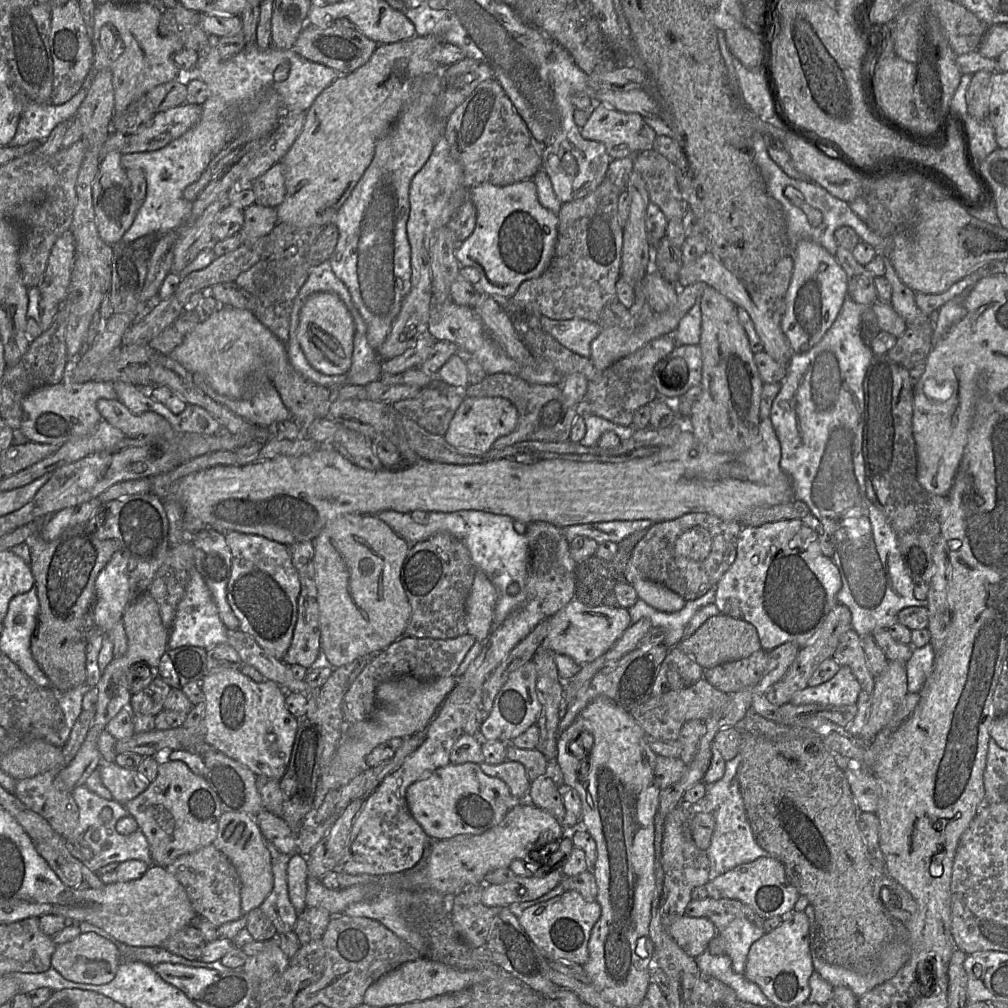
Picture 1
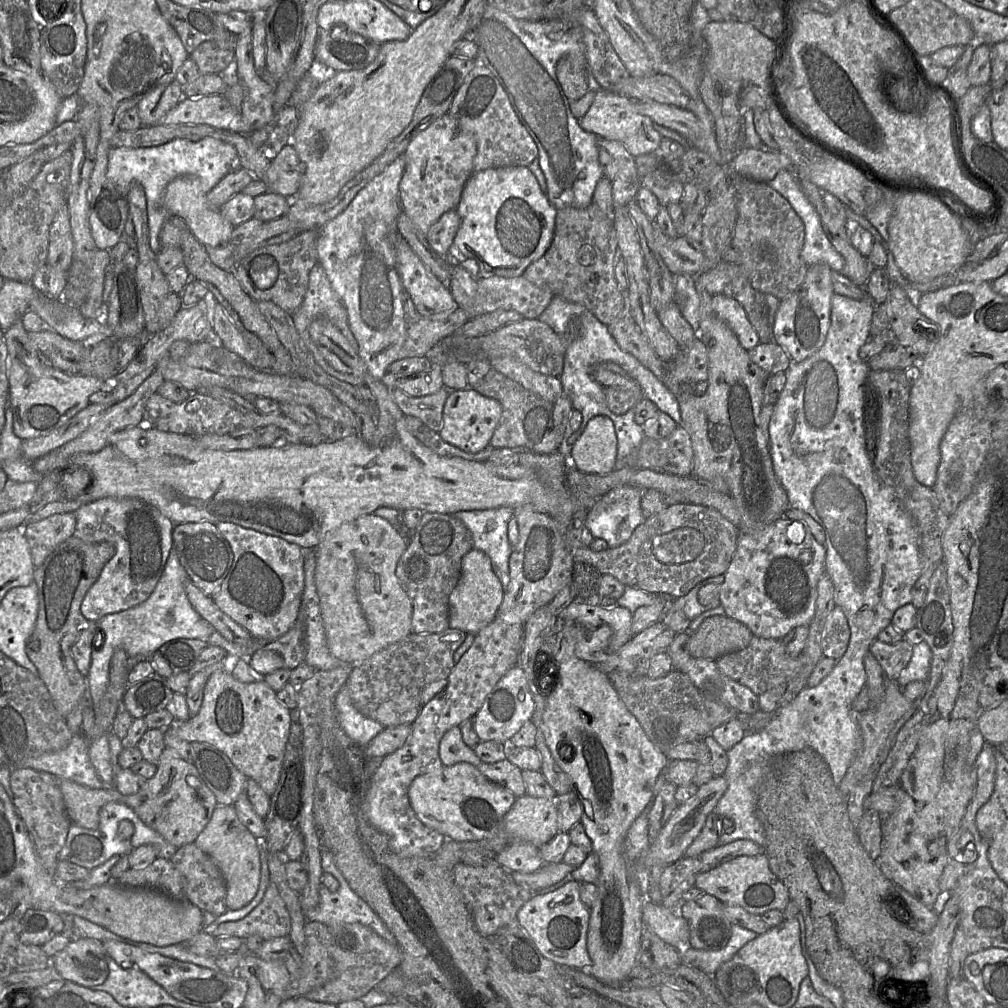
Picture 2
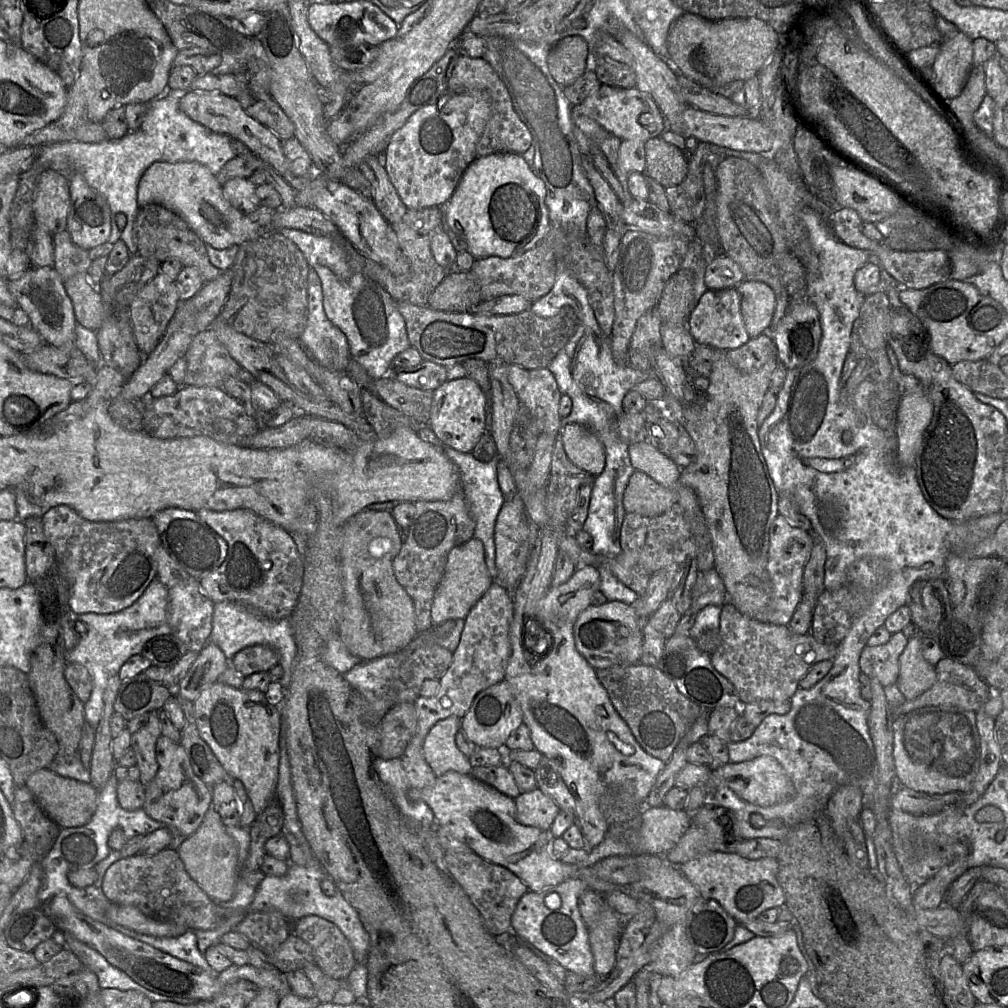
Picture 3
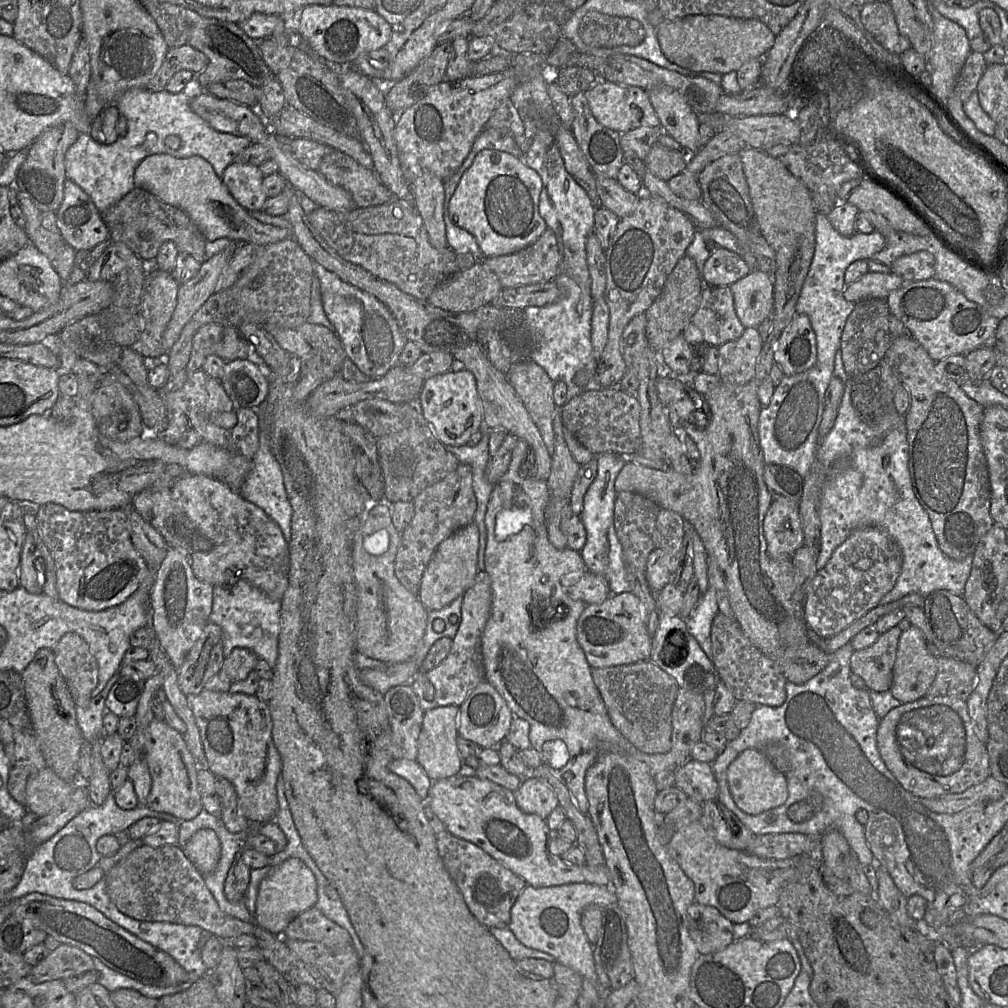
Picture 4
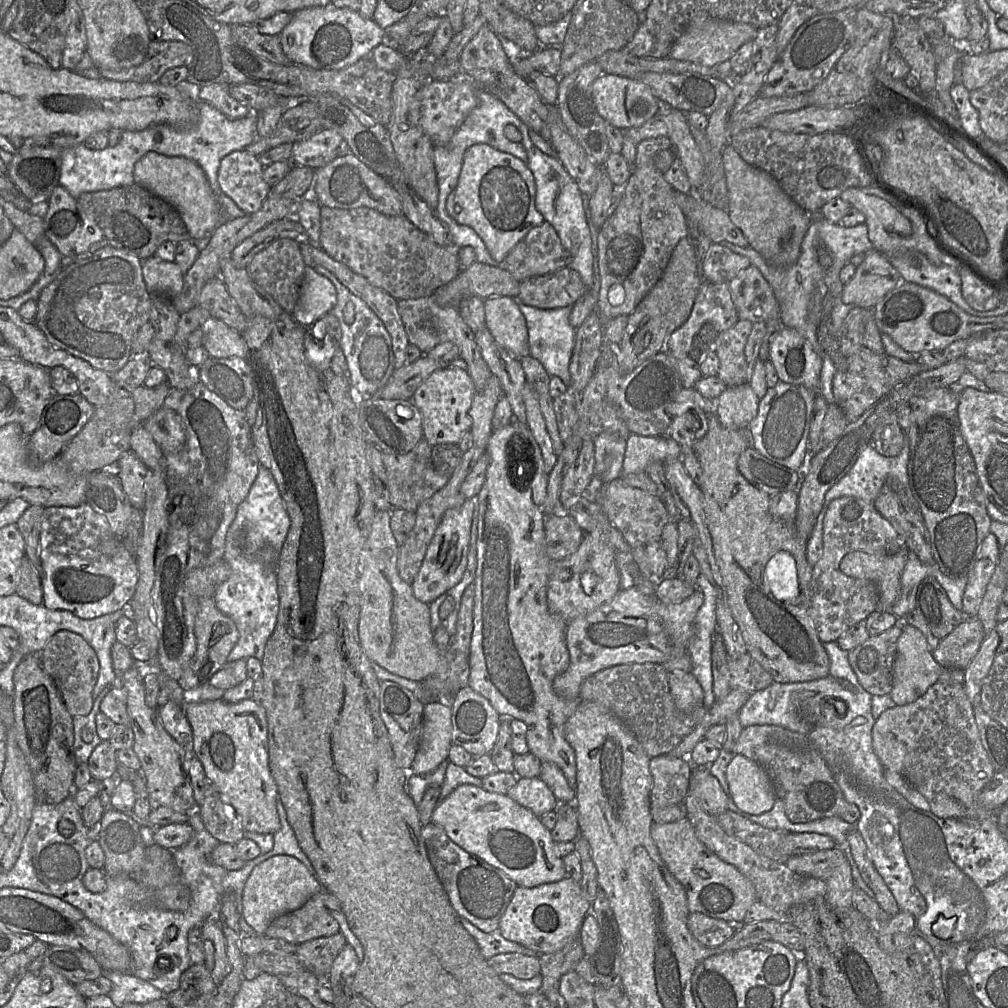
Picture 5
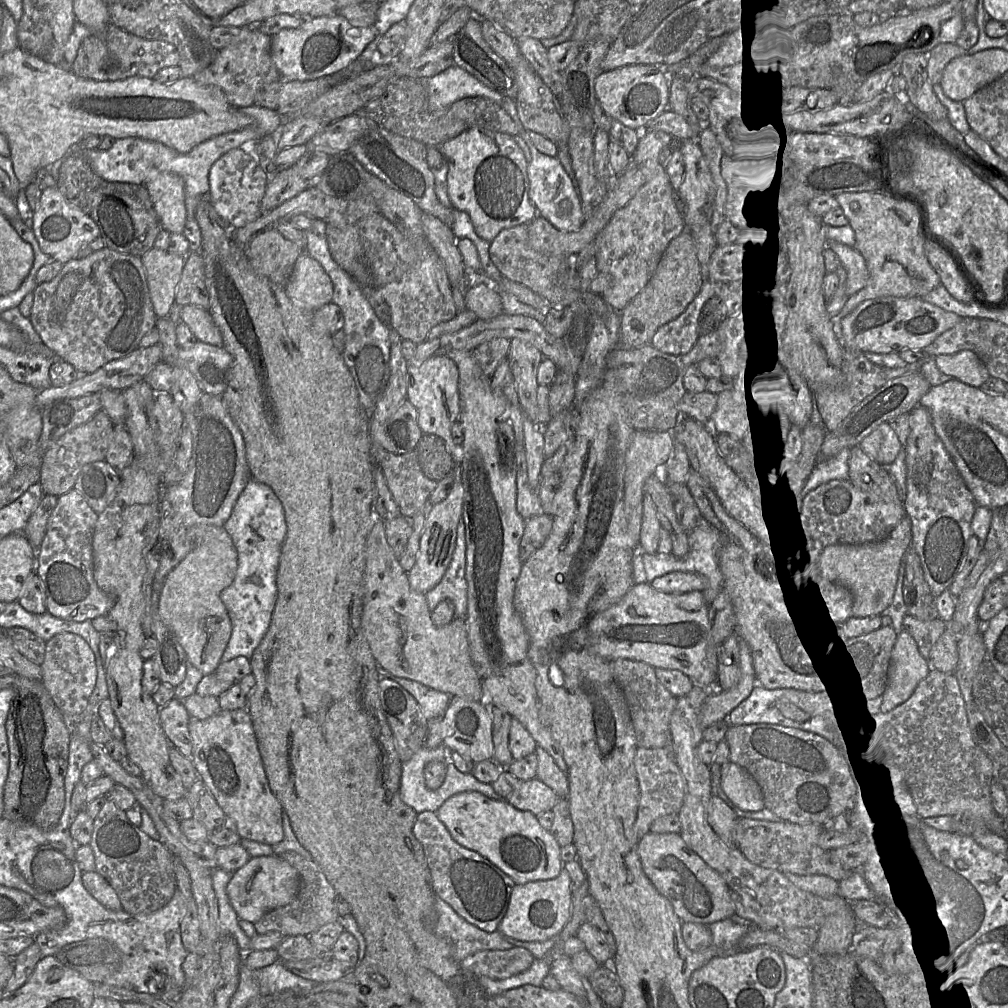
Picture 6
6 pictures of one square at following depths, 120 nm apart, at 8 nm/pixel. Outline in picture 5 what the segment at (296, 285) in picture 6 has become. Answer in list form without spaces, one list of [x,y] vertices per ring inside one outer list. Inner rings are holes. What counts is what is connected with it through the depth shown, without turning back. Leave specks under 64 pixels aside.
[[[306,266],[297,305],[291,313],[302,326],[308,326],[335,306],[337,291],[333,283],[318,274],[315,268]]]

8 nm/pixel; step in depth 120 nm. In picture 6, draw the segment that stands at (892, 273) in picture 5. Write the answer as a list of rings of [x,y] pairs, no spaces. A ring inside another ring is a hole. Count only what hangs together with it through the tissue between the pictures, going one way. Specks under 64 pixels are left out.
[[[827,240],[827,246],[839,257],[847,272],[845,292],[850,297],[864,288],[869,280],[869,271],[863,255],[854,246],[847,246],[833,240]]]

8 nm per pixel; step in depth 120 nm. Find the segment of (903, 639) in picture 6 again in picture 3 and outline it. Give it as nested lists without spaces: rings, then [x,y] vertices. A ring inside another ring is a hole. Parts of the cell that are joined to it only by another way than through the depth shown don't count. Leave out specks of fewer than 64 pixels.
[[[921,637],[908,639],[899,657],[897,686],[906,700],[912,700],[930,689],[936,680],[935,666],[922,655]]]

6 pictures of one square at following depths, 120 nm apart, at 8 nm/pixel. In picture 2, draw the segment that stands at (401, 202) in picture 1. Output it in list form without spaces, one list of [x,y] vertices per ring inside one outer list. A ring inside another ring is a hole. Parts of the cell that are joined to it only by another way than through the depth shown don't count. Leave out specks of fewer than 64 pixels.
[[[399,156],[368,182],[342,213],[317,230],[318,264],[323,267],[332,288],[347,310],[348,324],[358,343],[358,355],[369,374],[380,381],[388,373],[389,366],[400,360],[408,328],[419,316],[401,283],[396,268],[395,250],[390,244],[390,235],[395,233],[396,221],[402,212],[399,184],[404,170],[404,157]]]

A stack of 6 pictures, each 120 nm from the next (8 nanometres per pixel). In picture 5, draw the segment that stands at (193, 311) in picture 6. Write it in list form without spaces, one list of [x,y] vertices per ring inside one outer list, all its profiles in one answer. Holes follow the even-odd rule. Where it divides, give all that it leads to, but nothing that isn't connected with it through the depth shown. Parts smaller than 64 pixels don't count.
[[[210,316],[200,327],[203,332],[203,347],[216,358],[238,356],[245,358],[246,345],[241,333],[222,320]]]

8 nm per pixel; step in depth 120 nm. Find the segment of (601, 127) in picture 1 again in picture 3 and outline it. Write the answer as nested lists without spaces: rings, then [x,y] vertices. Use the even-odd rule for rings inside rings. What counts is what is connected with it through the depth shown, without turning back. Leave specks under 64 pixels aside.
[[[601,85],[579,106],[582,115],[596,121],[602,128],[621,140],[642,140],[657,138],[667,129],[666,121],[652,97],[638,90]]]

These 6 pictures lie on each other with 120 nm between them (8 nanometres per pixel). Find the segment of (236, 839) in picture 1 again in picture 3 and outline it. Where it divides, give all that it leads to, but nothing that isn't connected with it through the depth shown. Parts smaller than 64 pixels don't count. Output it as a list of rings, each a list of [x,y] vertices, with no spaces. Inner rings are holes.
[[[213,807],[207,812],[200,828],[183,841],[178,852],[189,875],[210,898],[215,902],[226,902],[233,898],[239,876],[238,846]]]

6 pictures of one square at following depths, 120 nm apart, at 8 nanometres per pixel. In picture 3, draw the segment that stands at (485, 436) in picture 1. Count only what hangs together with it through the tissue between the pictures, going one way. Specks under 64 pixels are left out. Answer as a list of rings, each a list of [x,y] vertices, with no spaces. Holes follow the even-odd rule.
[[[467,377],[446,380],[433,391],[430,419],[427,426],[444,447],[458,452],[470,453],[489,427],[488,407],[489,397],[474,380]]]

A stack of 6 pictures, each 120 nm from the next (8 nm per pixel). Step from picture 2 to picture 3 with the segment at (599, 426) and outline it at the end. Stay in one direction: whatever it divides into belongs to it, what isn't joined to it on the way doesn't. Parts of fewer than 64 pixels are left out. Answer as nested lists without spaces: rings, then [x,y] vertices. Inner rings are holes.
[[[566,424],[560,432],[567,458],[591,475],[599,475],[605,466],[605,451],[598,436],[582,424]]]

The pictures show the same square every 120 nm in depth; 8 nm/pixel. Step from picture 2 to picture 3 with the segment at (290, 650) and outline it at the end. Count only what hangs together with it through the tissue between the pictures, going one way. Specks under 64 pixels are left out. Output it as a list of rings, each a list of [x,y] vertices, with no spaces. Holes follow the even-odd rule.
[[[254,645],[237,652],[230,664],[246,678],[257,672],[268,672],[278,665],[279,654],[269,646]]]

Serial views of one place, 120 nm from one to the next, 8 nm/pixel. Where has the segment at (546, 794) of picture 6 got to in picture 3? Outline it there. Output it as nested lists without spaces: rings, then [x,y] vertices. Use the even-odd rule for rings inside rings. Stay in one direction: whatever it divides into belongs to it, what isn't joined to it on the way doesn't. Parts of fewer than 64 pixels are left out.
[[[538,787],[532,791],[521,792],[515,799],[515,819],[525,826],[533,826],[549,831],[560,811],[556,802]]]

